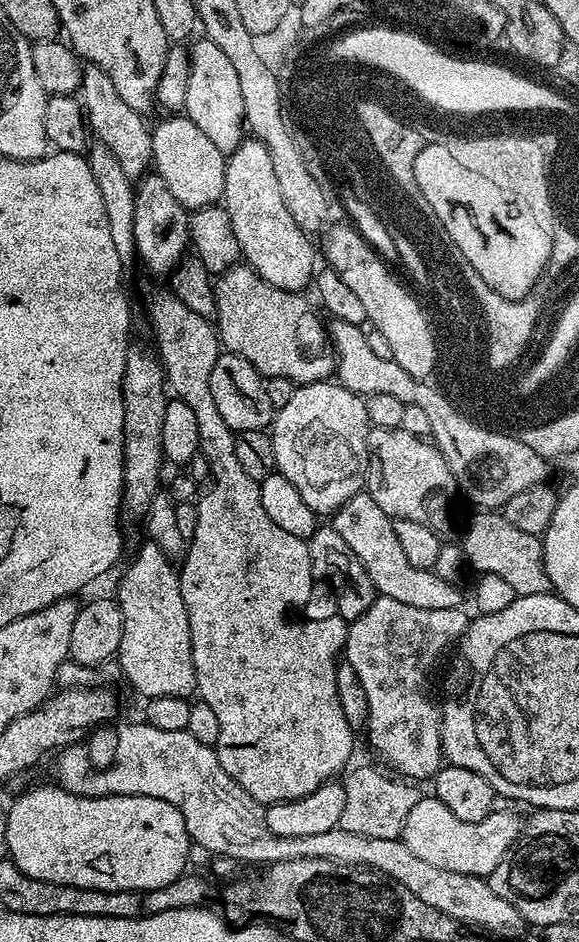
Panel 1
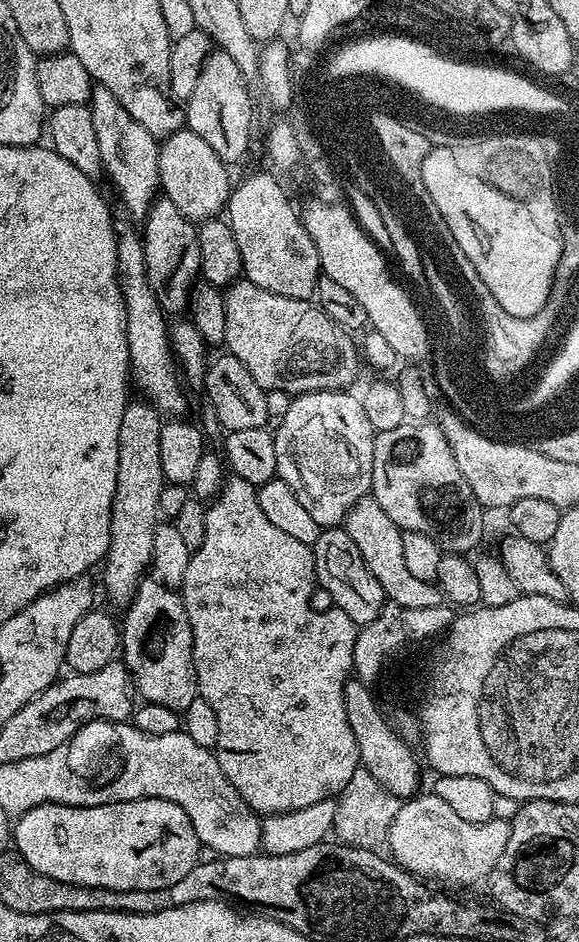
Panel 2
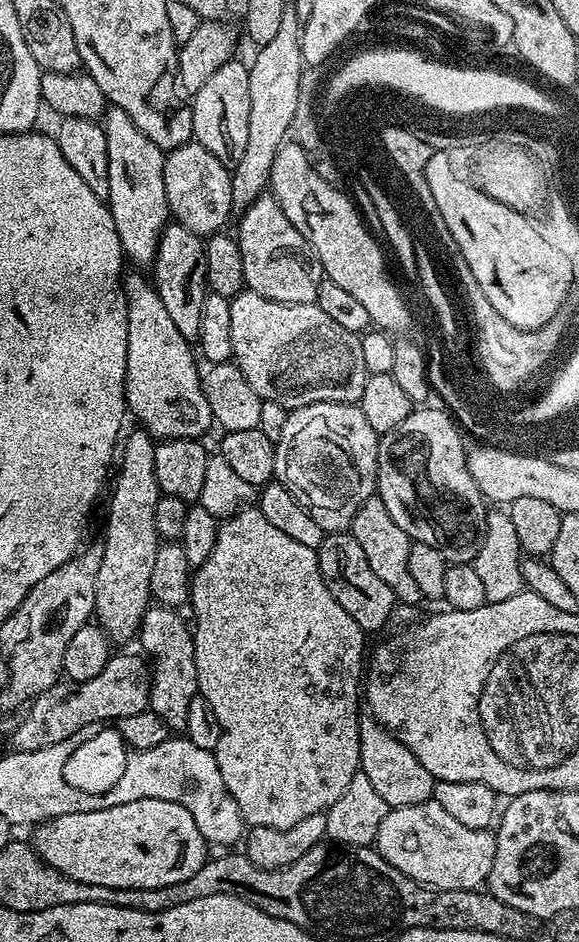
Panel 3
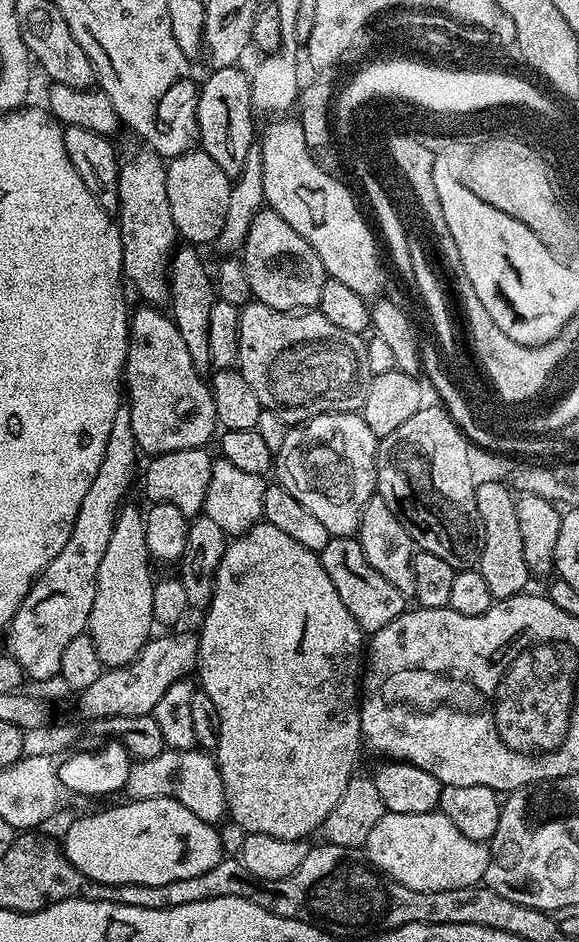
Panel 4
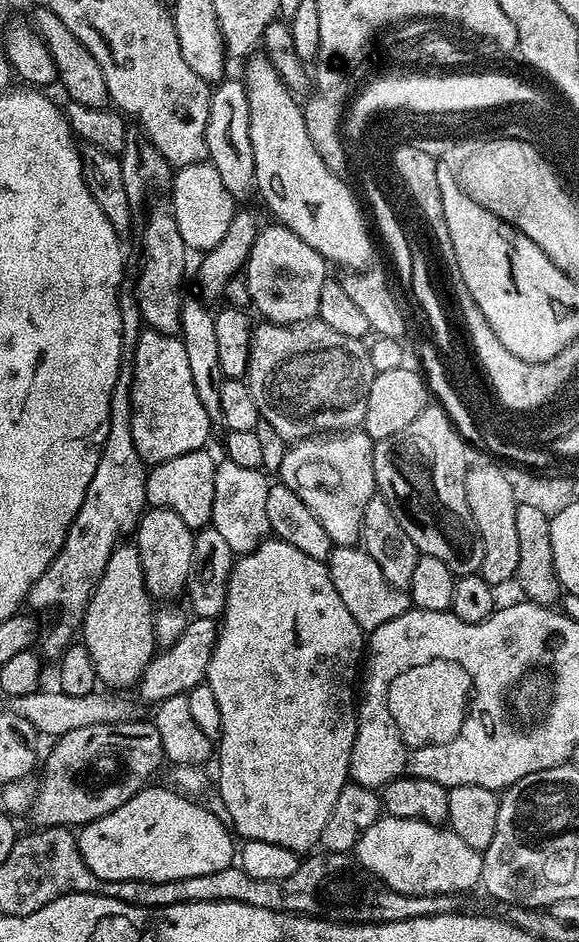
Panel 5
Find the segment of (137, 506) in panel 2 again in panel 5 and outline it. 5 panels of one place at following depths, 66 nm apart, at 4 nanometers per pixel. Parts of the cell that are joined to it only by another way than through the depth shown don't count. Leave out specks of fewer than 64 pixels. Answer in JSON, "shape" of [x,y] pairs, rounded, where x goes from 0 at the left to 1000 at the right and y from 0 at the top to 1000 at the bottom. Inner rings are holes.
{"shape":[[[211,575],[197,588],[190,588],[190,597],[183,597],[183,605],[176,605],[176,614],[145,649],[142,683],[152,687],[168,723],[174,727],[188,726],[193,730],[187,730],[193,732],[240,727],[242,717],[273,691],[264,653],[266,637],[249,620],[242,585],[233,576]]]}

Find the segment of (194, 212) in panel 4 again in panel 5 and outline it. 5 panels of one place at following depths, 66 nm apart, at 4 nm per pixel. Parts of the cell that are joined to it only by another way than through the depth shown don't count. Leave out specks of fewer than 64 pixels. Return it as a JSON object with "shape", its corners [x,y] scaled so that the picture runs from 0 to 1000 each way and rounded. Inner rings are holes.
{"shape":[[[364,172],[306,178],[294,196],[295,204],[294,224],[301,236],[307,236],[307,248],[314,248],[314,257],[321,257],[326,265],[339,270],[351,270],[377,261],[390,243],[397,241],[397,231],[404,231],[411,224],[411,214],[397,202],[390,202],[377,180],[370,180]]]}

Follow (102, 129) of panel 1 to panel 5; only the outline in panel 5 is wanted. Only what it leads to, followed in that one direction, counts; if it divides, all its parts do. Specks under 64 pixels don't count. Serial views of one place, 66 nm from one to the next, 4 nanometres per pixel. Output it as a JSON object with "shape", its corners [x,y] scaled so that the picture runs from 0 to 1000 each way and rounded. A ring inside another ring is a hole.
{"shape":[[[288,220],[269,221],[249,238],[249,247],[242,251],[249,262],[249,277],[242,280],[242,294],[235,297],[231,313],[254,347],[288,357],[302,357],[311,350],[311,334],[321,314],[318,310],[318,288],[325,285],[328,265],[307,248],[307,236],[301,236]]]}

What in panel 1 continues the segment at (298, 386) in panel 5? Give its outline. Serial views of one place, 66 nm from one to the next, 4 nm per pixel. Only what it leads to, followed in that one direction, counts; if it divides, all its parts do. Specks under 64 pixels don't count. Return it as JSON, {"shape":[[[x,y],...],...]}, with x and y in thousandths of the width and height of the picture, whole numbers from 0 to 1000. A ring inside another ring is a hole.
{"shape":[[[416,278],[378,290],[371,298],[373,334],[382,366],[425,380],[461,401],[494,401],[506,408],[541,408],[565,403],[580,393],[580,372],[568,349],[546,337],[547,328],[530,323],[515,310],[466,304],[437,285]]]}

